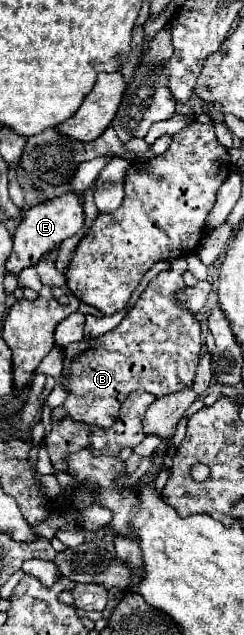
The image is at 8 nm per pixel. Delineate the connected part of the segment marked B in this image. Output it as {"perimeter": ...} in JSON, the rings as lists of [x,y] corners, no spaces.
{"perimeter":[[[185,258],[173,260],[169,270],[159,272],[149,282],[137,304],[115,330],[97,338],[83,338],[65,348],[61,382],[67,386],[69,396],[63,406],[73,420],[105,428],[113,424],[121,400],[133,390],[161,398],[195,384],[195,370],[201,358],[201,328],[193,314],[173,298],[177,290],[185,288],[185,270]]]}

